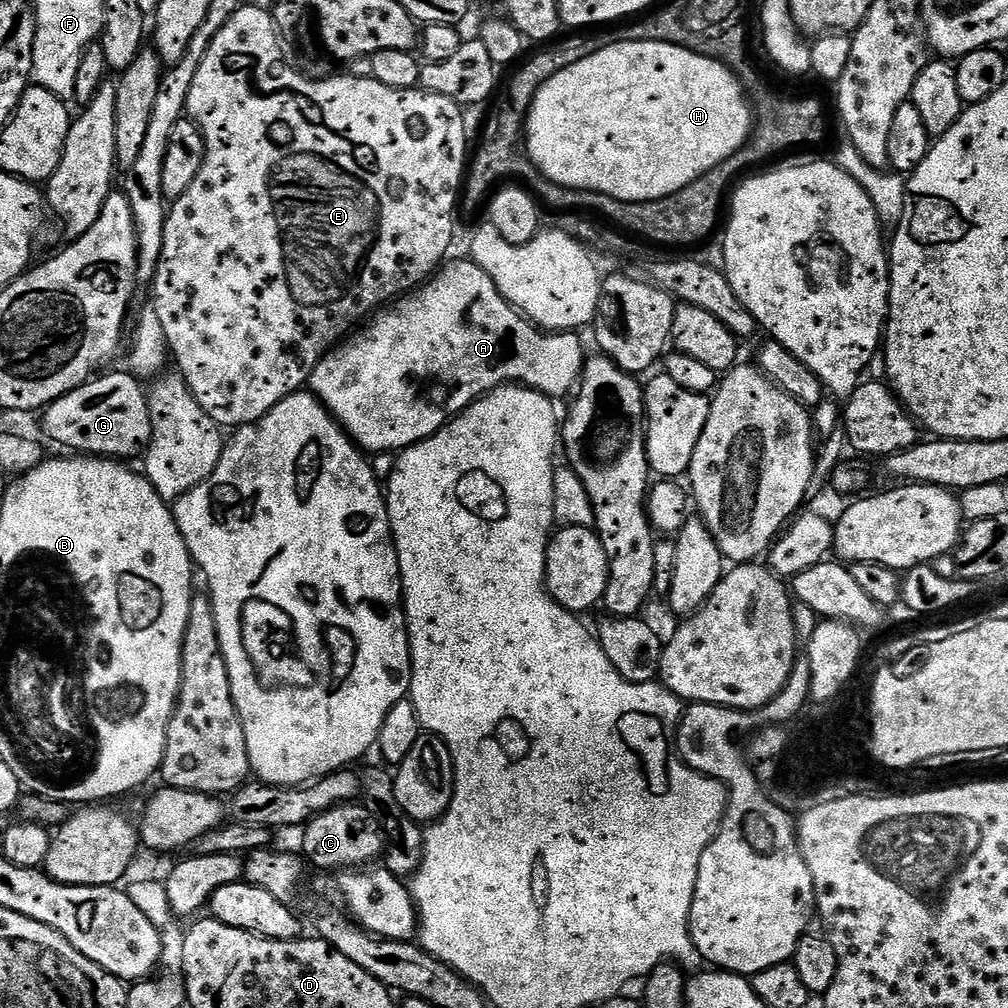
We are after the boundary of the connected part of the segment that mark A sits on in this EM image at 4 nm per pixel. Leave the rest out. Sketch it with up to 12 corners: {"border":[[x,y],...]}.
{"border":[[471,258],[312,371],[365,453],[503,384],[569,395],[576,332],[521,316]]}

